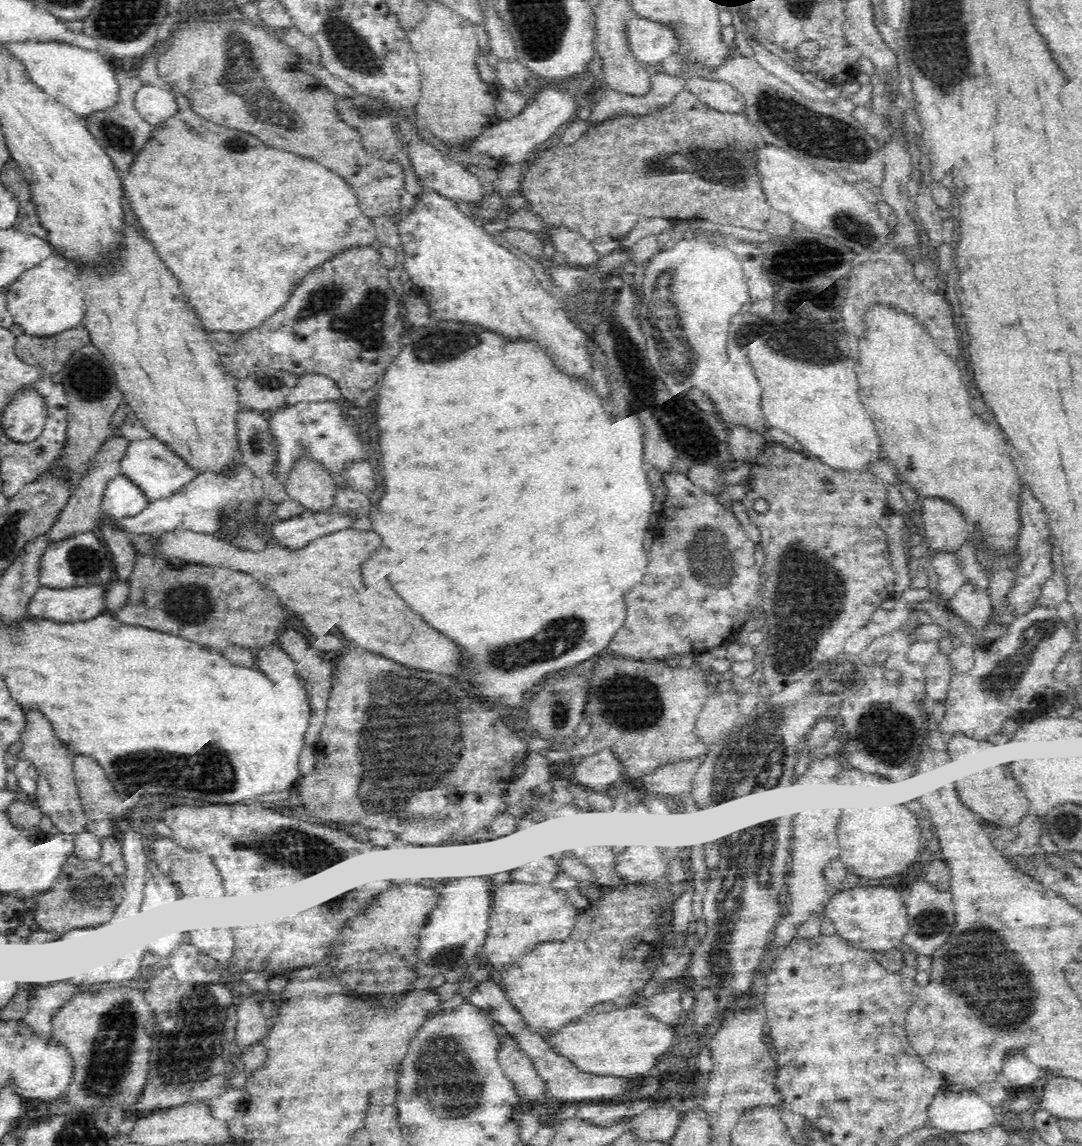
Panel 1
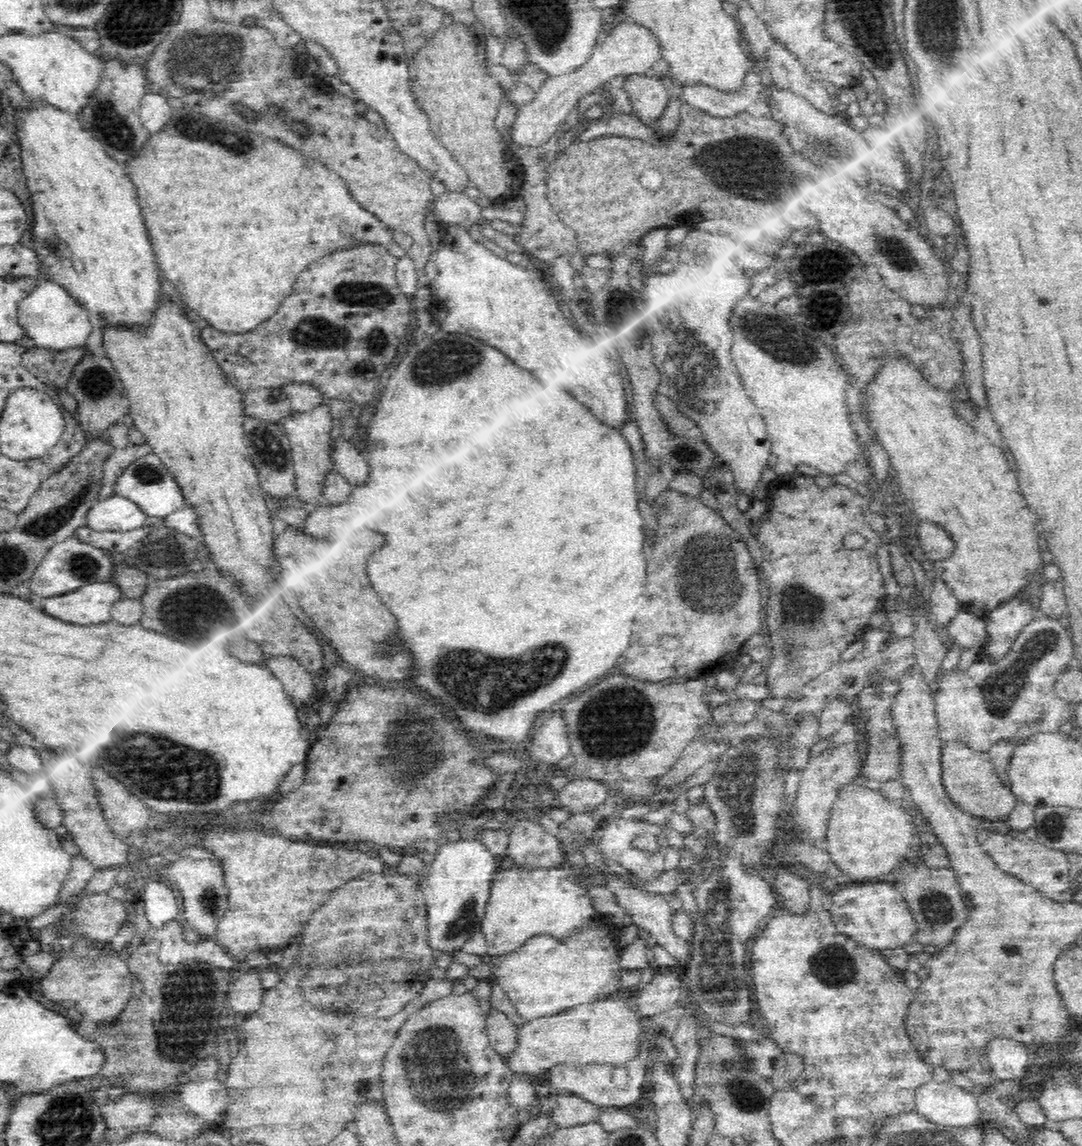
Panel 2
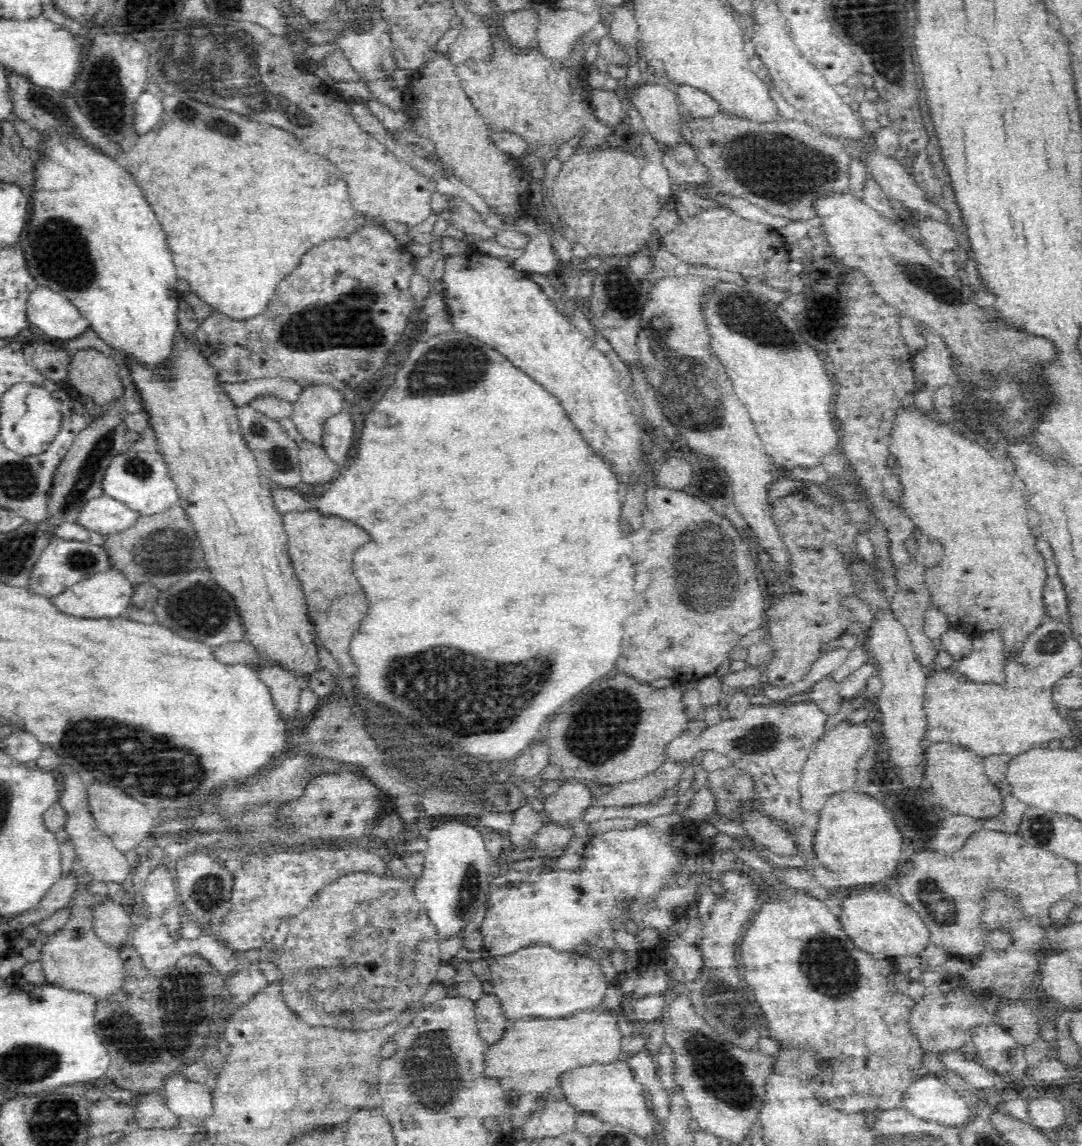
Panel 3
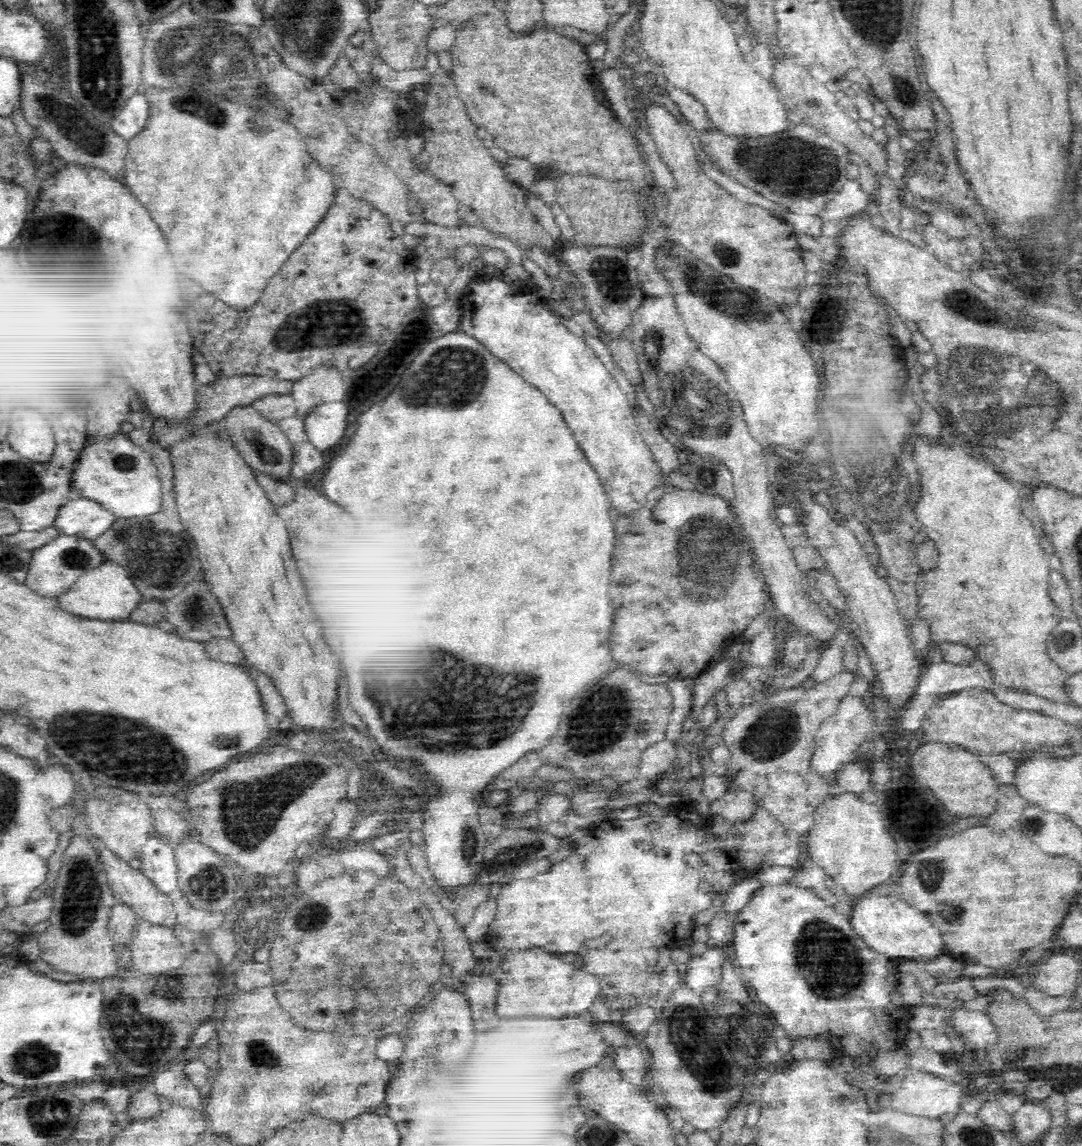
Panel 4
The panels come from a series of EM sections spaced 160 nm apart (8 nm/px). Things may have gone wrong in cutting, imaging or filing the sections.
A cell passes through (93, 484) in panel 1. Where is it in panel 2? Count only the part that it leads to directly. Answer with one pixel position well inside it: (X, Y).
(122, 458)

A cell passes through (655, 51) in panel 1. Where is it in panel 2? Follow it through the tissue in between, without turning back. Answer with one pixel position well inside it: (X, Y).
(631, 49)

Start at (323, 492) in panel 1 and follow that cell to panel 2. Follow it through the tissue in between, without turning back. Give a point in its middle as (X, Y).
(310, 433)

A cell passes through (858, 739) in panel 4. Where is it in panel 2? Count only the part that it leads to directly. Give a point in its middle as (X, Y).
(819, 785)

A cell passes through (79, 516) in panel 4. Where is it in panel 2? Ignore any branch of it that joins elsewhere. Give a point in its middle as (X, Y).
(112, 514)

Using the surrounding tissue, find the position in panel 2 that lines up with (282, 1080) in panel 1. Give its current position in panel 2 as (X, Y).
(273, 1068)

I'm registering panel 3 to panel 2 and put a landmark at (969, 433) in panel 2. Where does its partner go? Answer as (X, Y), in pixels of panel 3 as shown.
(965, 436)

